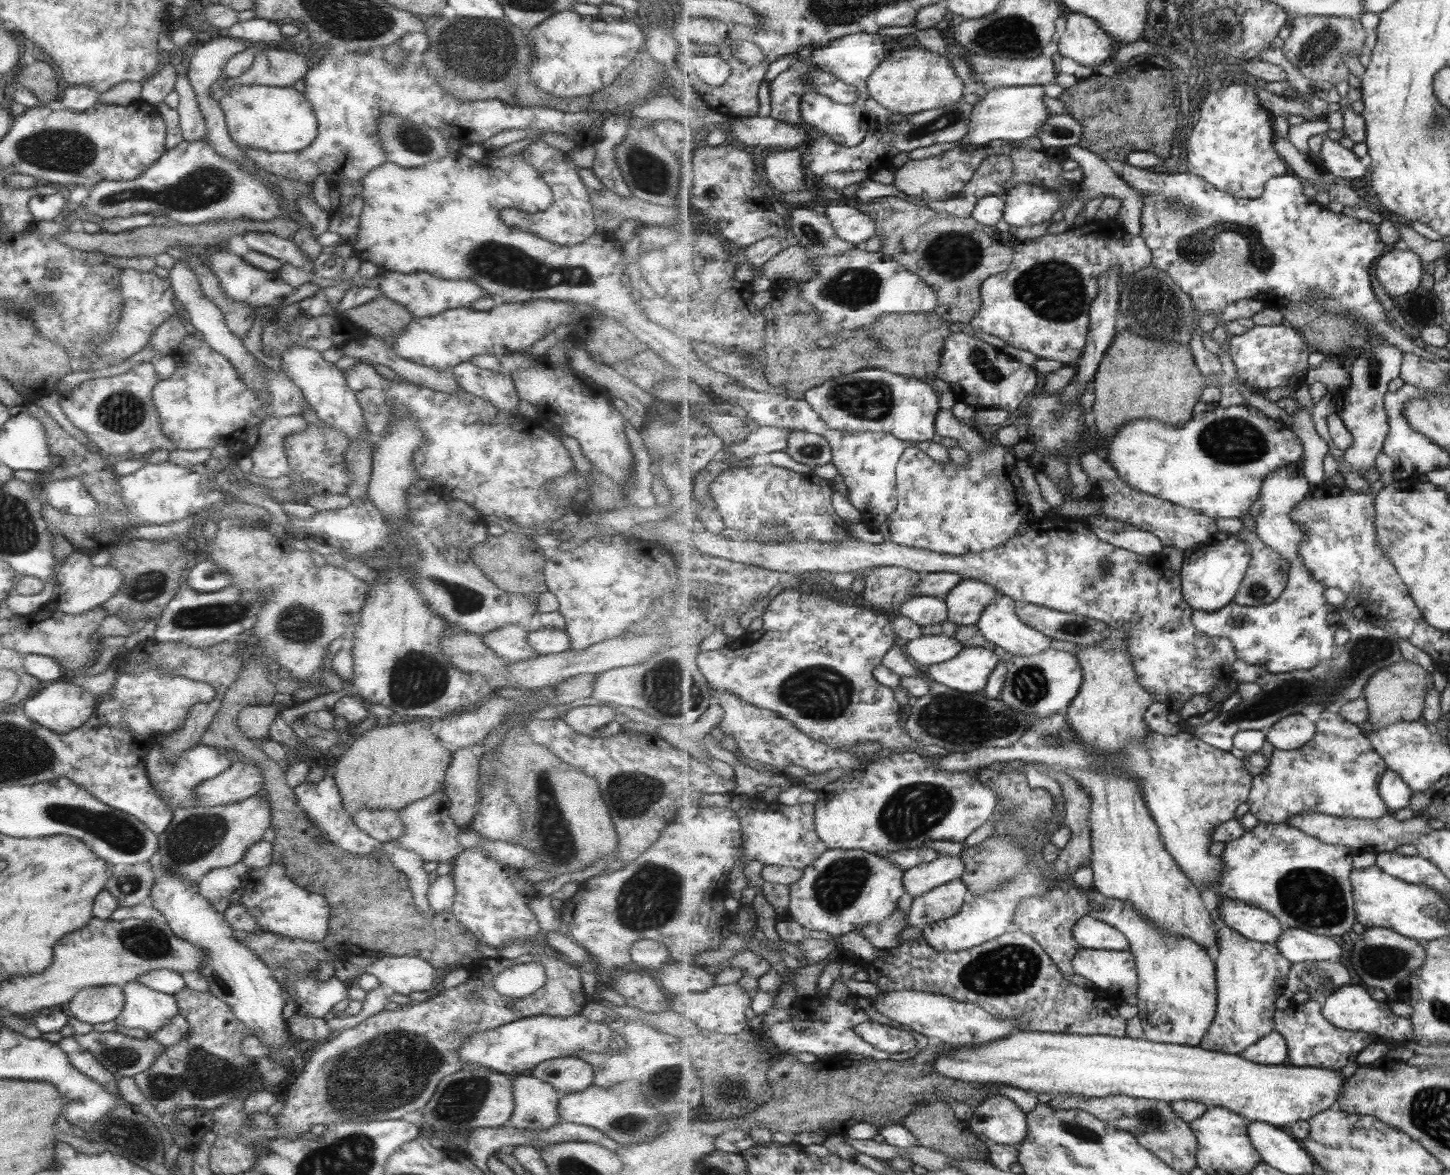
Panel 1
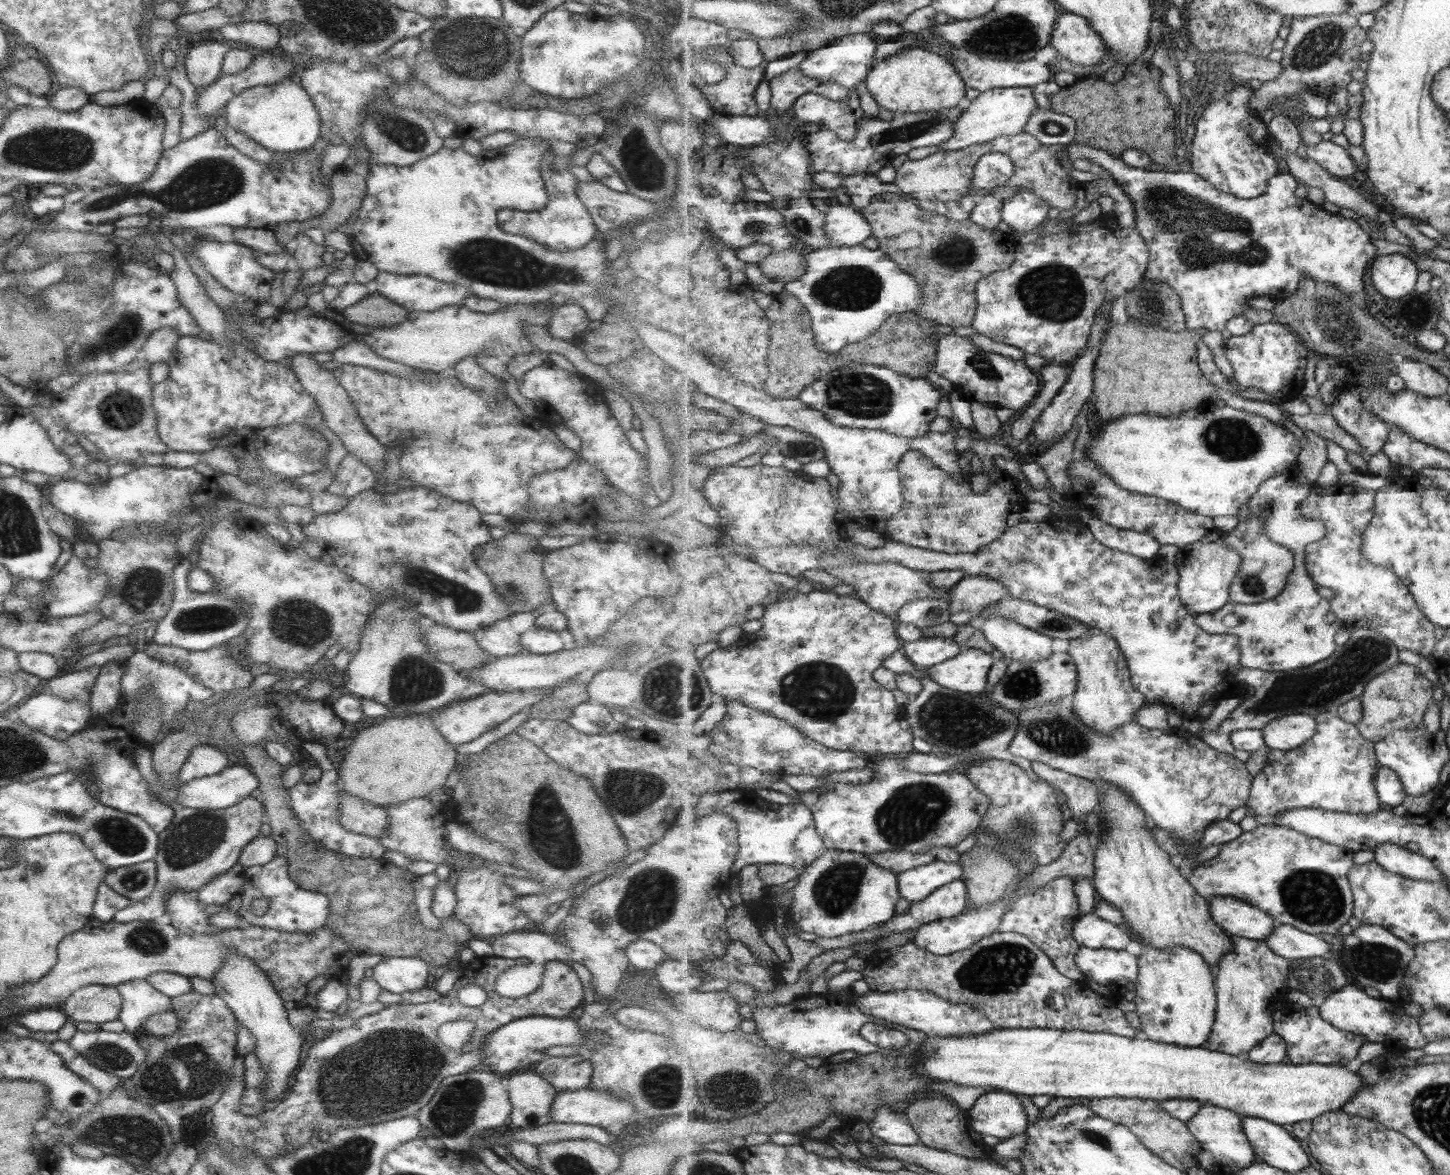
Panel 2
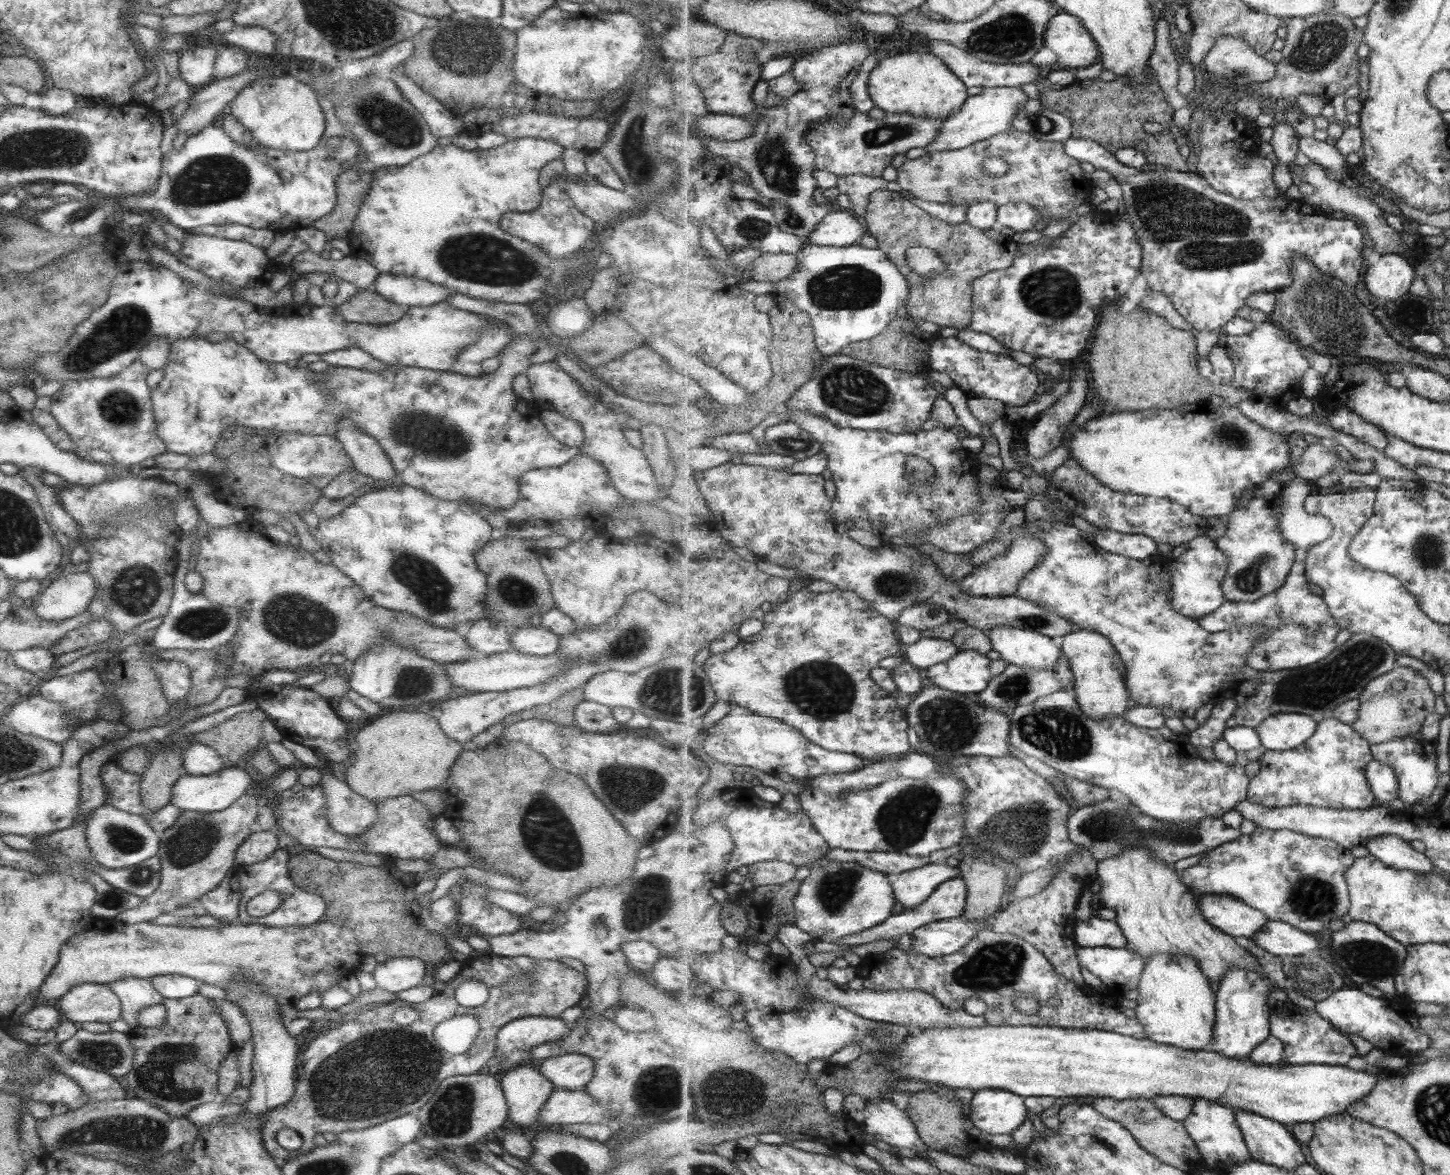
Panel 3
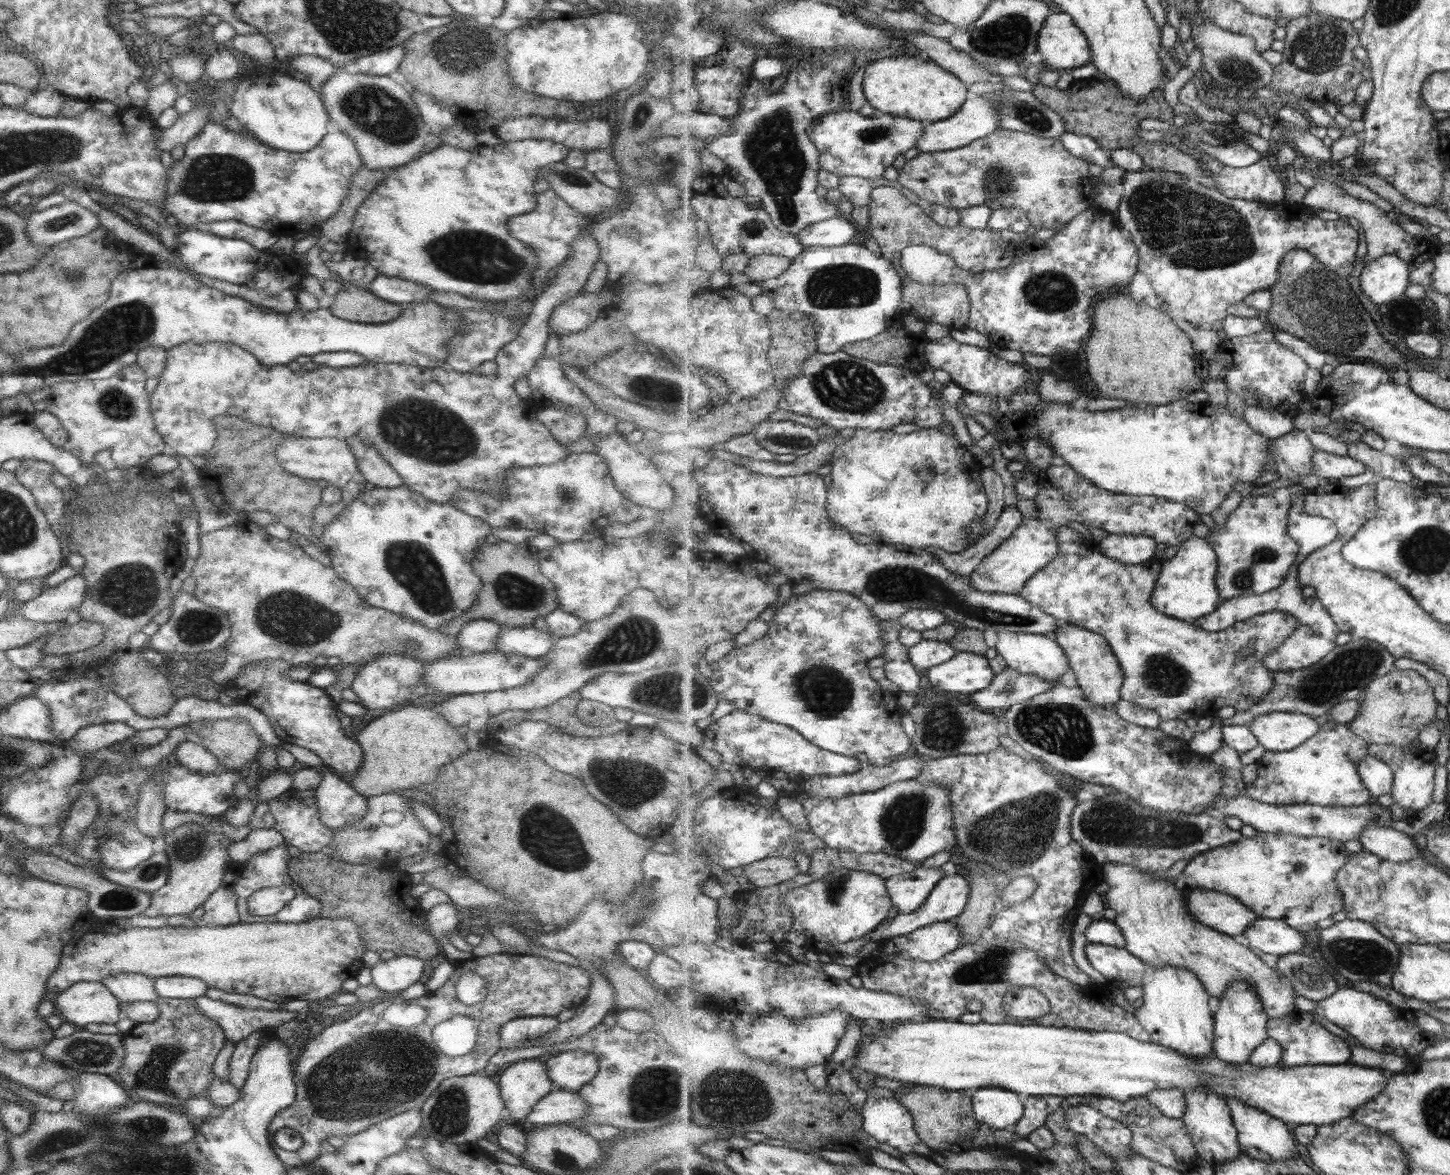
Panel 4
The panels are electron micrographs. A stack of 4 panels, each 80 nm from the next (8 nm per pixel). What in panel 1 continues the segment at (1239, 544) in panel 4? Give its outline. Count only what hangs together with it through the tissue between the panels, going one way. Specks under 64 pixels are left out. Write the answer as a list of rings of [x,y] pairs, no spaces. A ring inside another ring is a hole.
[[[1243,527],[1236,534],[1239,538],[1245,538],[1246,542],[1249,543],[1252,557],[1246,577],[1242,582],[1239,592],[1235,595],[1235,603],[1239,603],[1242,606],[1267,606],[1277,602],[1288,585],[1290,574],[1289,560],[1283,558],[1283,555],[1277,552],[1271,545],[1263,542],[1256,529],[1248,530]]]

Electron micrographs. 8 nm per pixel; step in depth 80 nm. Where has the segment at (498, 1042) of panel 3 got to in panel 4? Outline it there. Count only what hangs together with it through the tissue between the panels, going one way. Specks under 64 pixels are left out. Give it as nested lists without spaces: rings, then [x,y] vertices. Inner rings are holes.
[[[535,1015],[530,1017],[519,1017],[505,1022],[499,1029],[501,1049],[514,1049],[521,1047],[527,1039],[550,1033],[557,1026],[555,1017]]]

